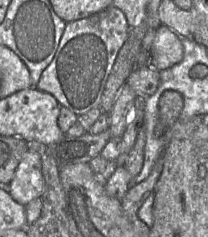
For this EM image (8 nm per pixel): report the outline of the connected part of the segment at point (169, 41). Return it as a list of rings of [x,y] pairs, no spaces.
[[[161,24],[156,29],[155,39],[150,49],[150,65],[158,71],[165,70],[180,63],[183,56],[181,37],[172,29]]]

